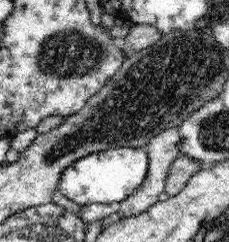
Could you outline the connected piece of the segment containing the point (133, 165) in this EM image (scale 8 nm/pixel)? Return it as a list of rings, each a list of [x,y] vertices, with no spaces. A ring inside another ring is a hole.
[[[129,145],[109,148],[80,158],[63,171],[57,190],[77,204],[117,205],[128,198],[144,182],[148,174],[149,161],[145,148],[132,148]]]

